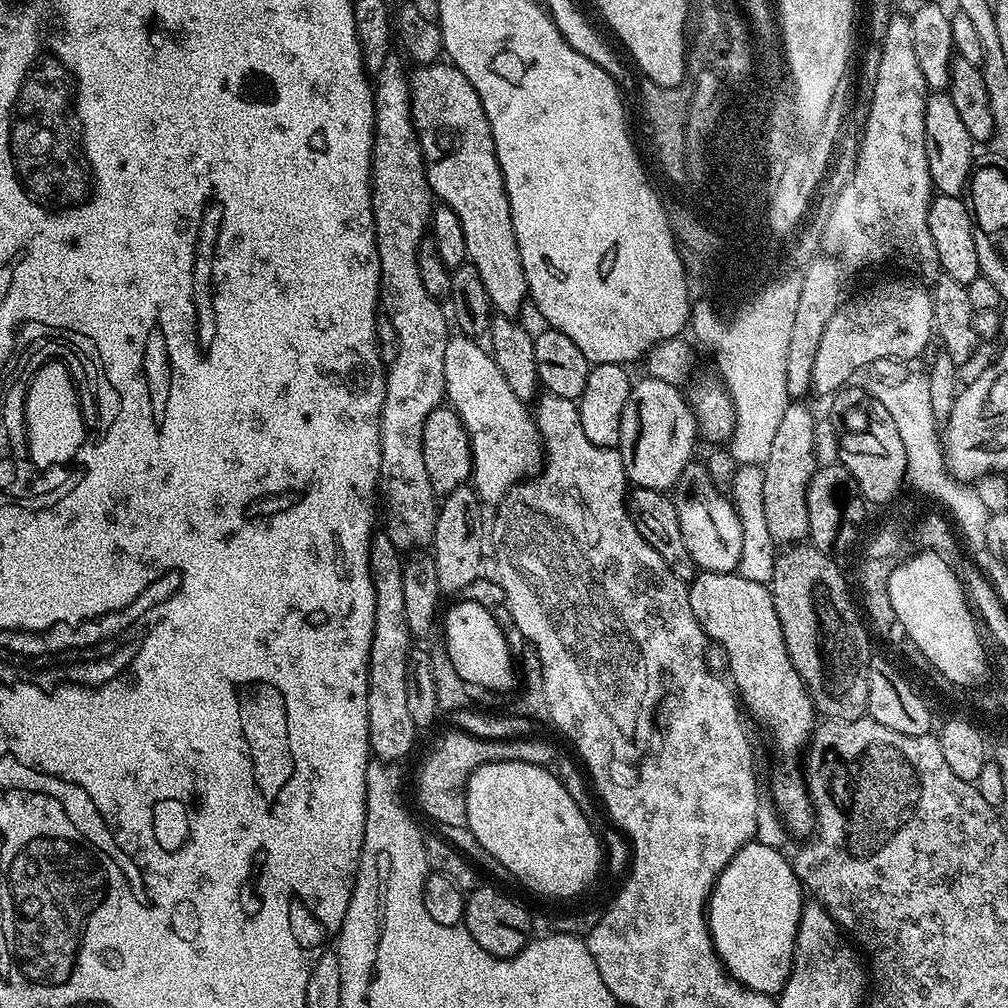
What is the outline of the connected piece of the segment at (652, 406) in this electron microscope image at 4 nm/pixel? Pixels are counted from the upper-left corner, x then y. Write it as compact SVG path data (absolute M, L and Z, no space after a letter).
M637 379L633 383L626 410L622 410L622 434L618 451L624 460L624 471L635 487L668 490L679 481L682 470L693 459L692 451L696 448L696 440L698 441L696 415L692 413L687 395L677 385L665 380L643 379Z

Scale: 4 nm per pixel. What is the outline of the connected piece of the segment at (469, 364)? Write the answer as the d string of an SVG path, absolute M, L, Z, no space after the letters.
M449 335L444 354L444 394L447 403L455 408L464 423L464 429L468 431L468 441L472 447L471 487L476 489L481 505L495 506L515 484L543 465L545 455L540 431L536 428L529 405L519 400L510 386L506 386L506 378L502 378L502 370L498 370L491 351L480 343L479 339L471 336Z

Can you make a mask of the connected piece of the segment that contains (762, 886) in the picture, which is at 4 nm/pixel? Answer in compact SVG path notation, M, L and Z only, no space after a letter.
M759 842L743 844L716 880L712 895L708 898L706 913L712 944L728 969L728 975L744 987L771 997L781 992L792 973L798 922L806 903L801 882L792 869L792 860L784 857L784 854L779 848L771 848Z

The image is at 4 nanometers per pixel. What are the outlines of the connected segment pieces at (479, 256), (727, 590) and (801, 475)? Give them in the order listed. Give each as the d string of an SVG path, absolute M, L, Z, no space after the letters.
M451 62L425 64L415 71L410 76L412 120L416 123L420 138L428 188L437 201L443 202L450 210L454 210L454 214L458 214L458 222L462 222L462 234L466 234L468 260L478 270L478 278L482 278L482 286L486 286L486 294L493 309L501 316L519 317L524 300L526 304L528 283L522 270L522 258L518 254L510 202L496 157L490 122L486 118L486 110L482 110L478 90L470 86L466 74L462 74L462 70L455 68Z
M700 570L688 584L688 593L690 610L694 610L694 618L698 618L705 637L709 641L717 640L728 659L731 683L743 707L747 711L749 708L753 718L765 724L772 735L772 744L777 748L776 765L772 768L772 800L776 803L776 815L793 837L811 837L816 814L808 795L805 773L801 771L802 752L799 748L803 749L809 743L808 735L818 721L818 713L798 670L794 670L794 662L790 662L778 614L774 610L771 587L750 582L750 578L736 572Z
M804 402L789 403L771 443L770 456L762 465L766 526L770 530L770 538L780 546L799 544L808 535L808 487L818 467L814 454L816 421L817 417L812 416Z

